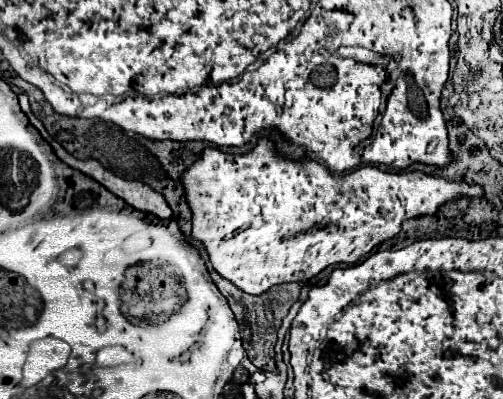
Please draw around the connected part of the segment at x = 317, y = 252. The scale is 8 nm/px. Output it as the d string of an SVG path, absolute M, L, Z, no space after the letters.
M258 139L258 145L246 153L246 155L230 155L230 153L222 153L220 149L206 149L204 151L204 157L200 157L200 163L196 163L192 169L188 169L188 173L184 173L182 177L184 181L184 189L186 189L186 197L188 197L188 205L194 213L194 225L192 225L192 235L196 239L200 239L204 245L206 245L206 251L210 255L210 261L212 261L212 267L228 281L232 281L236 287L240 287L242 291L250 293L250 295L260 295L264 291L268 291L270 287L274 285L282 285L282 283L290 283L290 281L306 281L306 279L312 279L314 275L318 275L324 267L328 265L336 265L336 263L356 263L362 255L370 253L378 241L386 241L388 237L394 237L400 229L400 223L406 221L406 219L412 219L412 217L418 217L418 215L432 215L444 201L450 201L454 197L460 197L460 195L470 195L470 197L480 197L482 195L482 187L476 187L476 185L468 185L468 183L454 183L454 181L446 181L446 179L440 179L440 177L428 177L424 173L418 173L418 171L412 171L412 173L388 173L388 171L380 171L378 167L360 167L348 175L342 175L342 177L334 177L324 165L318 165L314 161L308 161L308 163L292 163L292 161L286 161L282 157L276 157L276 151L274 151L274 143L268 141L268 139Z

